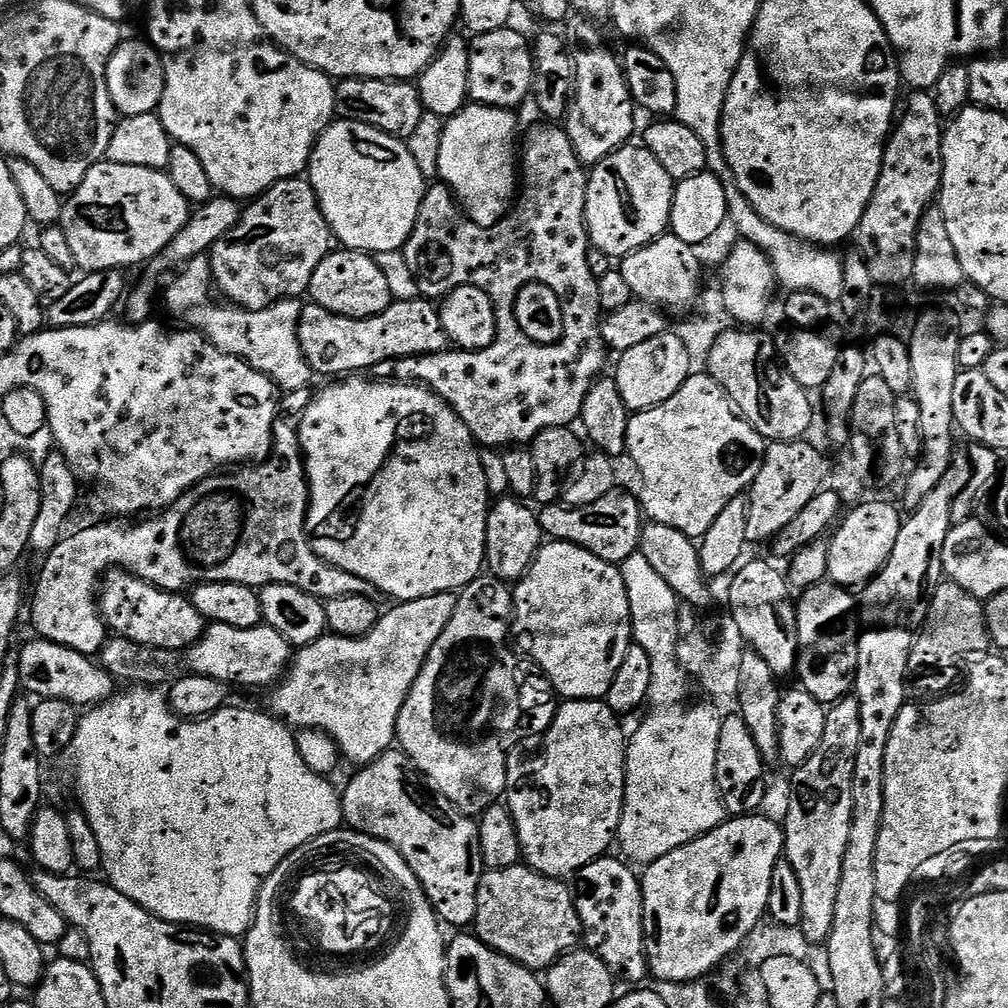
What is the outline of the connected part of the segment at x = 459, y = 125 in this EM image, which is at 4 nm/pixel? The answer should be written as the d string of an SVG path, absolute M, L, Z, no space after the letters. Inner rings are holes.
M469 103L458 114L447 117L442 130L442 146L438 149L439 179L451 190L465 216L479 228L494 226L508 215L518 191L518 136L515 111L492 108L489 104Z

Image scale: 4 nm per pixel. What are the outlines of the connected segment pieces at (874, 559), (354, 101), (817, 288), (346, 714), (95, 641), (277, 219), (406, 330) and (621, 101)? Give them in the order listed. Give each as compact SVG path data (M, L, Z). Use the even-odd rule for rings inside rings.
M872 500L869 504L858 505L844 521L841 519L835 525L832 540L827 541L827 579L849 590L860 590L867 586L890 558L894 542L898 542L901 523L902 512L895 503L892 505L884 500Z
M357 76L341 79L336 84L336 116L374 126L397 140L407 141L414 134L425 112L419 87L406 80L360 80Z
M728 182L724 185L726 202L728 203L728 220L736 227L737 237L745 240L758 249L768 259L772 273L776 275L777 285L788 292L810 290L810 294L822 294L829 302L836 302L842 294L841 257L835 256L835 251L824 246L807 244L797 236L786 234L776 226L770 226L748 202L735 183Z
M443 592L437 596L427 596L426 598L418 598L417 600L406 600L392 606L396 608L390 609L389 612L385 611L383 615L381 615L380 621L364 636L333 636L331 634L325 634L314 643L308 645L307 648L299 649L299 651L293 655L292 662L288 666L288 671L284 673L284 679L271 689L271 715L287 722L296 730L316 729L324 732L329 736L333 745L336 746L337 744L337 746L340 747L341 754L344 755L350 763L356 764L352 766L363 766L369 764L371 760L376 760L383 752L387 752L393 747L394 741L396 740L398 714L402 710L402 706L406 702L406 698L410 694L410 690L414 686L414 682L418 678L418 674L430 654L434 642L438 642L438 634L442 634L442 630L446 630L446 622L450 622L450 618L454 614L456 598L456 592Z
M308 388L283 393L272 427L272 446L267 458L251 466L240 466L235 470L224 470L217 475L207 476L189 492L182 493L171 506L139 522L112 518L107 521L109 524L96 524L73 536L72 533L65 535L43 561L44 569L36 584L36 597L30 600L35 635L70 650L78 650L86 657L95 657L106 641L104 617L98 611L98 581L109 570L129 572L131 576L155 588L177 594L198 584L230 582L257 590L265 588L267 584L285 584L325 602L347 596L365 596L379 601L382 594L373 584L327 564L322 557L314 554L308 541L308 478L300 451L300 419L312 397L313 393Z
M304 178L283 180L255 197L241 211L239 222L211 248L212 283L227 303L262 310L279 300L303 297L318 262L333 250L332 227L322 214L311 183Z
M417 298L415 300L397 300L389 304L386 310L382 310L376 316L367 316L366 318L350 318L349 316L339 316L330 310L326 310L322 306L308 302L300 309L300 317L298 318L298 346L302 346L302 354L306 358L306 362L312 368L313 373L317 377L332 376L328 378L340 378L345 374L360 374L363 368L375 369L377 366L389 362L395 362L402 359L403 356L425 356L426 354L434 354L435 352L445 351L449 347L450 341L446 330L442 326L442 318L440 317L439 307L431 299Z
M579 14L569 15L562 24L562 39L572 63L572 86L562 127L574 146L581 165L591 166L625 147L636 128L637 109L626 86L620 56L604 45L604 36L593 21Z

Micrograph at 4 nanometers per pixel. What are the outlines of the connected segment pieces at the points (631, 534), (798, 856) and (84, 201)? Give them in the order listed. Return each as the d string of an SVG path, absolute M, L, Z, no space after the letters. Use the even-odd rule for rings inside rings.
M614 490L610 494L598 498L598 502L590 502L590 506L582 506L581 508L565 506L560 502L541 507L538 512L540 528L544 531L545 537L577 544L582 546L582 550L590 550L590 554L602 558L607 564L619 566L624 563L626 558L630 558L638 551L642 529L642 509L639 499L633 493L631 496L628 492L620 491Z
M849 694L825 711L826 724L822 730L822 742L806 758L806 762L791 773L792 785L788 788L788 809L784 812L783 855L798 874L798 886L802 886L802 918L799 931L812 944L823 945L828 939L834 922L834 898L838 898L838 881L842 878L842 858L846 854L846 842L850 842L852 821L852 795L850 786L854 778L854 758L858 754L858 737L862 734L860 703Z
M101 162L86 174L86 178L82 178L80 185L70 193L67 193L64 200L64 209L60 215L60 228L66 230L66 242L70 245L70 254L74 254L74 262L77 269L81 273L106 271L106 270L128 270L131 264L144 264L147 260L155 261L163 252L164 248L170 244L173 238L178 234L178 230L182 230L182 226L186 226L190 215L190 205L186 198L182 198L182 194L178 191L178 186L174 186L174 182L170 182L167 171L158 168L147 168L146 166L122 166L121 164L110 164Z

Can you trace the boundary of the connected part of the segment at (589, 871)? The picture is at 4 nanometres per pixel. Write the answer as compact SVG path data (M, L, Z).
M605 854L582 866L574 877L572 897L580 919L583 947L602 958L617 981L625 980L628 986L636 986L643 976L649 975L648 959L644 953L641 877L637 873L635 876L631 872L633 869L620 860L615 860L612 854Z

